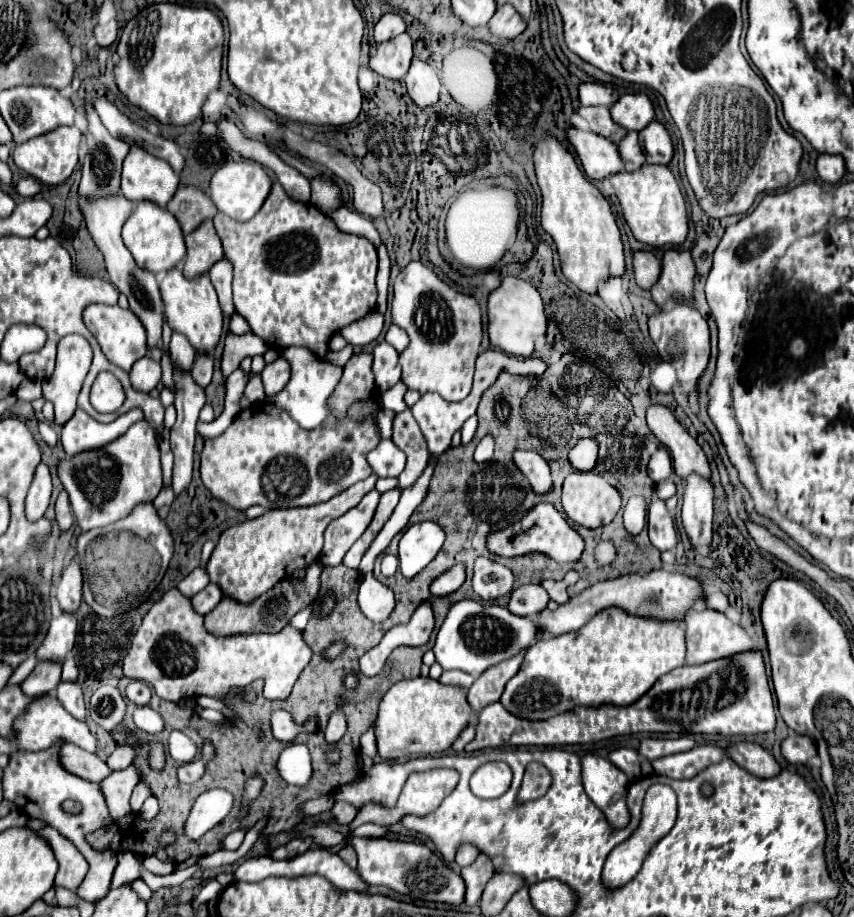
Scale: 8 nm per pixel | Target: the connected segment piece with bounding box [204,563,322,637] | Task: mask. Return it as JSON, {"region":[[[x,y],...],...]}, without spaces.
{"region":[[[312,563],[306,567],[306,577],[300,581],[294,579],[282,579],[280,583],[276,583],[270,591],[266,591],[264,595],[256,597],[250,603],[240,603],[234,597],[222,597],[222,601],[204,617],[204,625],[210,633],[214,635],[234,635],[234,633],[276,633],[280,629],[284,629],[290,619],[304,609],[314,597],[318,597],[320,591],[320,573],[322,567],[318,563]]]}

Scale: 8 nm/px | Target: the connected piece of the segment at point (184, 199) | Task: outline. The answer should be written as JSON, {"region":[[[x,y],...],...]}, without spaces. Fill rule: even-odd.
{"region":[[[196,187],[178,189],[176,197],[172,197],[172,201],[168,203],[168,211],[178,219],[184,235],[190,235],[204,221],[214,219],[214,215],[218,213],[212,205],[212,199]]]}

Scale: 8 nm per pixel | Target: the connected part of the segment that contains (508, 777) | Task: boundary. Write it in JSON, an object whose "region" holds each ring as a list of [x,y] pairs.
{"region":[[[492,761],[492,763],[480,765],[472,773],[470,789],[474,793],[478,793],[478,789],[474,785],[482,783],[482,799],[494,799],[494,797],[500,797],[508,789],[510,781],[512,781],[512,771],[508,769],[508,765],[504,765],[500,761]]]}

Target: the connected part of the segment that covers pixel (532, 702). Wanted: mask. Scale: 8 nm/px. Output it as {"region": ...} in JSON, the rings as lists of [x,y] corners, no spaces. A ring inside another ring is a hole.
{"region":[[[606,607],[600,609],[590,621],[580,627],[578,631],[564,633],[558,637],[544,637],[538,643],[534,643],[520,667],[520,671],[508,681],[500,703],[516,717],[522,719],[550,719],[558,713],[570,711],[576,705],[600,705],[600,703],[616,703],[616,705],[628,705],[640,699],[658,677],[664,673],[684,665],[684,629],[680,621],[664,621],[656,617],[640,617],[634,613],[628,613],[618,607]]]}

